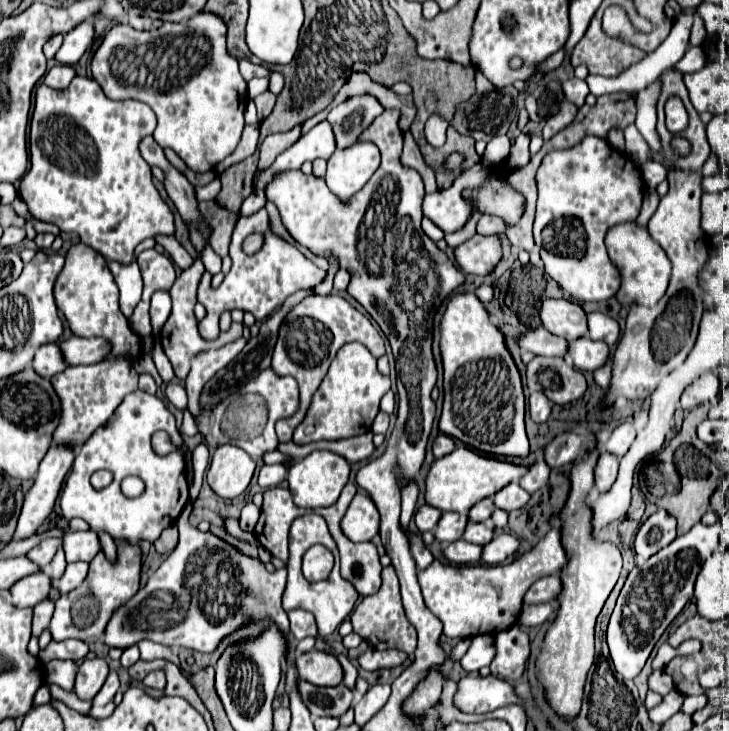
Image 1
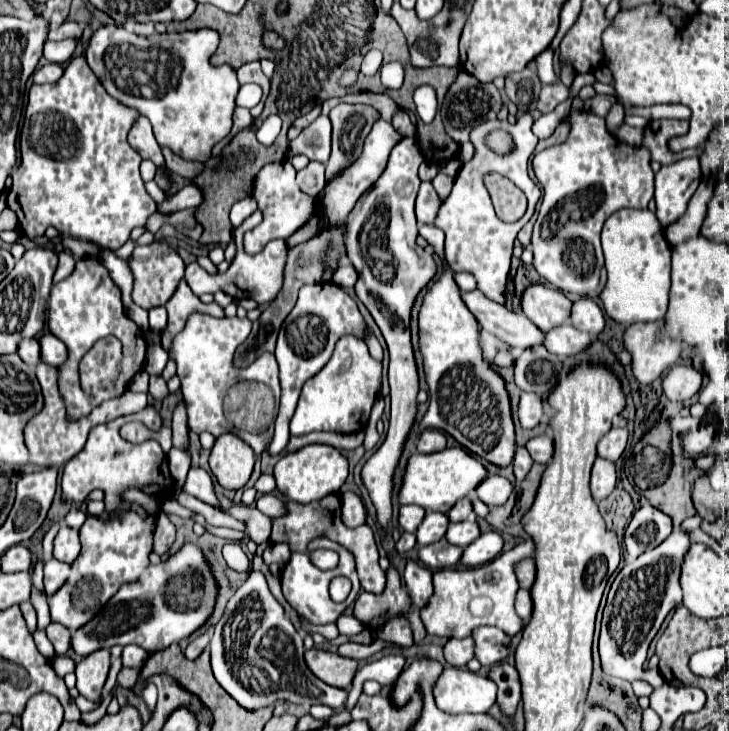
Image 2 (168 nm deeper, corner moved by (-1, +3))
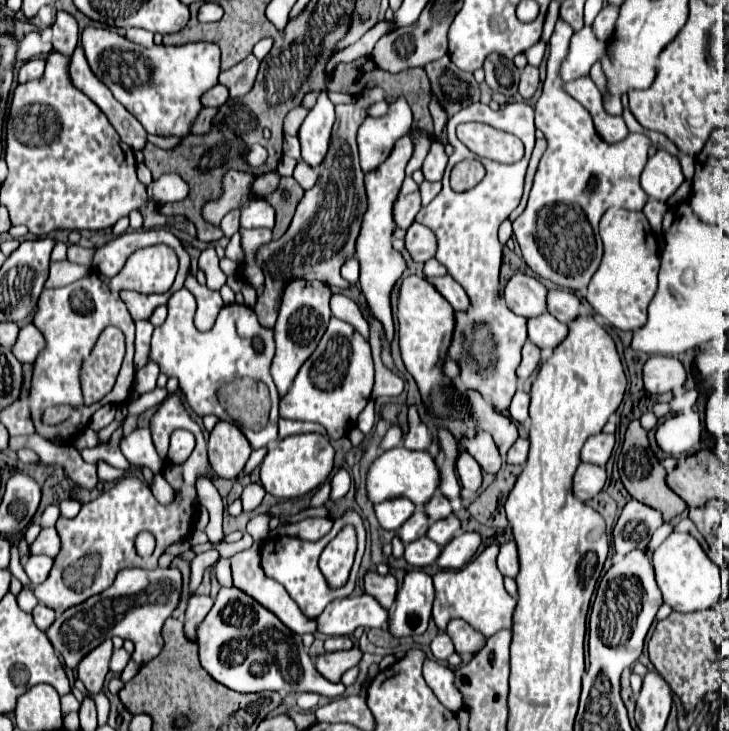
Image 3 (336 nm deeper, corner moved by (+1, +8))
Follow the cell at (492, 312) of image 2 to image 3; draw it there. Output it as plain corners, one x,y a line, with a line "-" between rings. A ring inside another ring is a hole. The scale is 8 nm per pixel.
425,276
425,280
431,286
435,286
435,290
439,290
439,294
443,298
447,298
447,302
455,310
467,308
467,294
463,294
463,288
459,284
455,284
455,280
451,276

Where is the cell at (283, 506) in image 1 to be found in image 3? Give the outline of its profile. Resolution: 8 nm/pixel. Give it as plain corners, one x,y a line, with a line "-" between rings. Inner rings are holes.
369,572
365,576
365,592
379,598
381,606
387,606
391,608
393,602
395,602
395,596
397,596
397,580
393,574
387,574
387,576
379,576
377,572

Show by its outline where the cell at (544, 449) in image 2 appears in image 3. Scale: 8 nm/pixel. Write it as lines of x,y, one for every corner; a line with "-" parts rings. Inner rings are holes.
519,438
519,440
509,448
509,452
507,452
507,456
505,456
505,462
507,462
507,464
523,464
523,462
527,460
527,446
529,446
529,442

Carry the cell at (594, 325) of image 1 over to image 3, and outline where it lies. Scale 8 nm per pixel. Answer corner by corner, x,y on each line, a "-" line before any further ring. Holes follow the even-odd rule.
551,288
547,292
547,312
553,314
559,322
567,324
567,322
575,320
575,316
579,316
583,312
583,306
581,306
579,298
573,292

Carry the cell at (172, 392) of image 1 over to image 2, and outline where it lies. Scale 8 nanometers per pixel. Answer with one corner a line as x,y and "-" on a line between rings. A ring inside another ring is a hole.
181,399
173,411
173,447
185,447
189,443
187,433
189,433
187,411
185,411
185,401

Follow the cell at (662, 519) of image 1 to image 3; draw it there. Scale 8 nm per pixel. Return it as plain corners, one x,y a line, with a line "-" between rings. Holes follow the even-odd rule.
627,502
613,528
613,550
615,554
627,554
635,548
645,548
651,534
663,524
657,510
643,506
641,502

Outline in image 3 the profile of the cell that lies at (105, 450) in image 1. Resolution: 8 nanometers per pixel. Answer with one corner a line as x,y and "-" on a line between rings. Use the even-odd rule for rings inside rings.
119,428
115,431
115,434
111,435
106,443
94,448
81,450
83,460
85,460
85,462
93,462
93,464
97,464
99,460
103,460
103,462
111,464
113,468
121,468
121,470
129,468
129,462
127,462
127,458
123,456
119,448
122,435
123,430

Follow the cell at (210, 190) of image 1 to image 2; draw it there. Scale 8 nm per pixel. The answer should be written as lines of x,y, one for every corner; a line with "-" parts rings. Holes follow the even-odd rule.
187,183
181,191
177,191
165,203
161,203
159,211
163,211
163,213
175,213
175,211
181,211
181,209
197,207
201,203
203,203
203,191
201,191
201,187
197,187
197,183

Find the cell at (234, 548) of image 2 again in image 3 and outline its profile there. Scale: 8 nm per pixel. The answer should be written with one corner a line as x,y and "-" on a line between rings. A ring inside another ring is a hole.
255,542
249,550
243,550
231,558
231,572
233,572
235,588
239,588
247,596
251,596
255,602
259,602
263,608
273,612
289,630
293,630
295,634
307,634
307,632
315,634
315,622
309,618
303,618
303,612
295,606
295,602
291,602
291,596
283,590
283,586
279,586
275,580
263,574
263,568
259,564
259,542

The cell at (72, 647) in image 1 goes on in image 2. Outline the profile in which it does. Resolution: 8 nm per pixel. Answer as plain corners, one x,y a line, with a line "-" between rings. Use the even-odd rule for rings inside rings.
51,623
45,633
47,633
49,641
53,643
57,655
65,655
71,649
71,631
69,629
65,629
65,627
57,625
57,623

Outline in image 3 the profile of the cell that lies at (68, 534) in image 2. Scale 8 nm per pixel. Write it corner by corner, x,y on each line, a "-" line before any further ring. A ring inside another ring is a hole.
43,528
29,550
31,554
45,554
55,558
55,552
59,552
59,536
55,534
55,528

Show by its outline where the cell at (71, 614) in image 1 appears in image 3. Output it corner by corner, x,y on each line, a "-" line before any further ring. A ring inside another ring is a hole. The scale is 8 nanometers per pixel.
171,394
169,398
165,398
159,404
157,412
151,416
151,436
153,436
157,454
165,464
163,478
175,490
173,502
159,504
155,500
155,496
151,494
147,482
141,478
135,478
135,474
131,474
131,476
123,476
121,480
117,480
115,486
105,490
99,498
81,504
81,510
75,518
69,520
69,518
61,516
55,524
57,534
61,538
61,550
55,556
55,562
53,562
53,568
51,568
47,580
41,582
39,586
35,586
37,600
41,604
53,608
57,614
61,614
63,610
77,606
79,602
87,600
89,596
95,596
95,594
103,592
105,588
109,588
111,582
115,580
117,572
123,568
155,570
159,556
171,544
175,544
179,540
187,540
187,536
191,534
197,512
199,512
195,482
201,476
213,480
213,470
207,460
207,442
203,438
203,430
195,422
195,418
187,412
181,398
-
177,428
185,428
185,430
193,432
197,438
197,446
185,462
171,464
167,460
167,448
169,448
169,436
-
141,530
151,532
157,540
157,548
155,548
153,556
149,556
149,558
141,558
135,552
135,536

